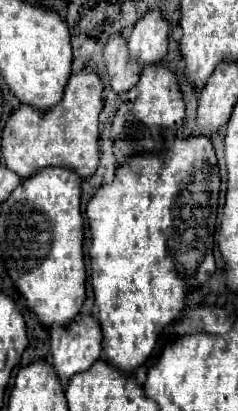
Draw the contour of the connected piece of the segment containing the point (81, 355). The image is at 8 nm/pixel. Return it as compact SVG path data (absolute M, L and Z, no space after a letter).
M76 317L68 325L52 325L52 365L66 383L72 375L92 367L102 353L102 329L96 317Z

